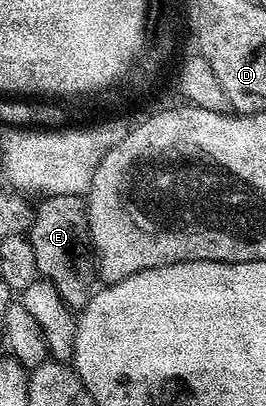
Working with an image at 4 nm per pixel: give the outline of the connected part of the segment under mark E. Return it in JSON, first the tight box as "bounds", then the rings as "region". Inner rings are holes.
{"bounds":[27,195,98,308],"region":[[[47,195],[40,201],[42,203],[36,204],[33,212],[33,224],[29,226],[27,232],[31,248],[35,253],[35,265],[38,266],[39,276],[57,287],[57,292],[65,299],[69,308],[86,307],[89,303],[89,295],[85,293],[77,295],[81,291],[81,282],[89,283],[92,279],[98,278],[95,256],[91,250],[89,238],[89,213],[86,200],[80,195]]]}

